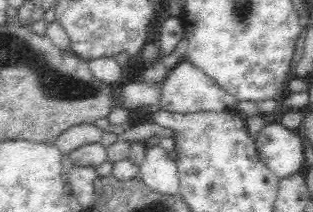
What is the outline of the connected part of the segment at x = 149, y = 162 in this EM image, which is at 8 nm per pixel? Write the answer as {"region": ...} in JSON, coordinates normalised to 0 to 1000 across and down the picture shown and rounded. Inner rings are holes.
{"region":[[[508,684],[470,689],[444,830],[479,892],[511,915],[562,915],[575,844],[553,726]]]}

